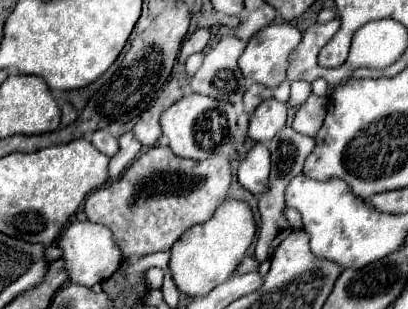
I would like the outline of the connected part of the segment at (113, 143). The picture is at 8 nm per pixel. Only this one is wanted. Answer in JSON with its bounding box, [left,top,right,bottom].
[90,129,118,157]

